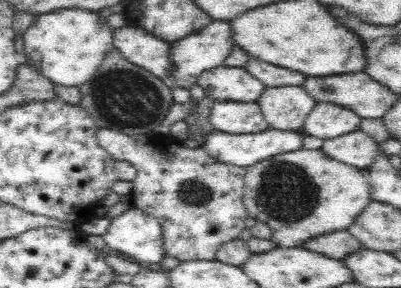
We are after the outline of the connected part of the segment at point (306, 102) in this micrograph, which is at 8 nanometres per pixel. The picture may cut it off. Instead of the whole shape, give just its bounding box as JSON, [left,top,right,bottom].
[260,87,316,131]

